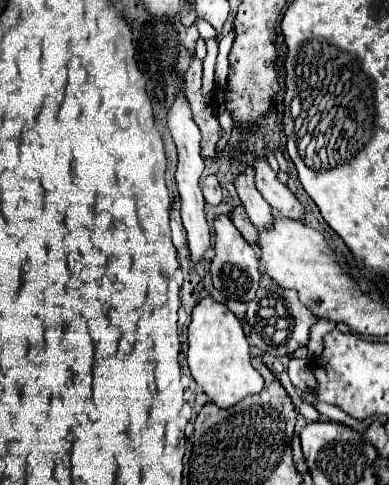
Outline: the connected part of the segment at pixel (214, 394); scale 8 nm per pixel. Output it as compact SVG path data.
M211 297L201 299L193 309L187 365L195 383L205 391L209 401L221 409L229 409L247 395L259 393L263 389L263 377L251 365L249 343L245 339L241 321L223 303L217 303Z

